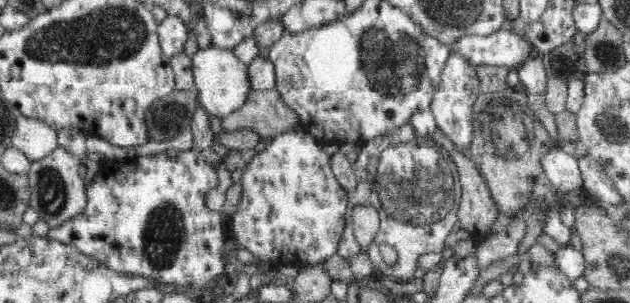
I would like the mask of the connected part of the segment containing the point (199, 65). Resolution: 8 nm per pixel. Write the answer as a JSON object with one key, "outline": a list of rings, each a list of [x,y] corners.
{"outline":[[[211,45],[208,49],[198,50],[192,58],[195,89],[200,95],[202,105],[211,115],[223,119],[231,113],[235,113],[247,103],[250,92],[252,91],[251,77],[249,67],[237,58],[237,55],[231,50],[218,49]]]}

